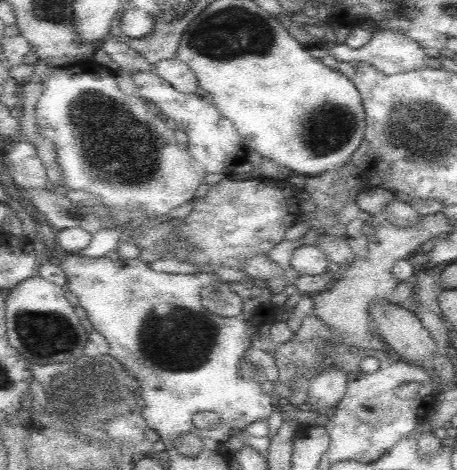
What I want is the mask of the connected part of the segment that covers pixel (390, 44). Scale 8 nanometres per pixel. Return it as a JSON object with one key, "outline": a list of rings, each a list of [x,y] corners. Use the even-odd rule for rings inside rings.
{"outline":[[[379,30],[373,33],[369,43],[358,47],[357,49],[350,48],[347,44],[336,44],[333,49],[329,51],[323,51],[323,49],[317,49],[317,47],[310,47],[310,52],[315,57],[321,57],[323,55],[333,55],[335,61],[346,62],[365,62],[370,63],[373,67],[377,68],[377,71],[384,73],[385,75],[393,75],[395,73],[401,73],[405,71],[420,70],[427,67],[427,59],[433,59],[429,57],[429,53],[424,47],[421,47],[413,38],[409,37],[405,33],[399,33],[398,30]]]}

